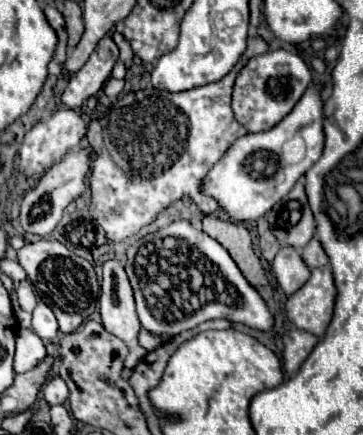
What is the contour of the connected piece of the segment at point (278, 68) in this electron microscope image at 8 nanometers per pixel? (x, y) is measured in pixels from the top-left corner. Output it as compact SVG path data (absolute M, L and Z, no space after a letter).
M284 48L264 52L248 60L248 64L238 72L232 92L232 110L236 120L248 132L264 132L276 126L300 100L304 90L308 88L312 76L308 66L298 54L292 54Z

